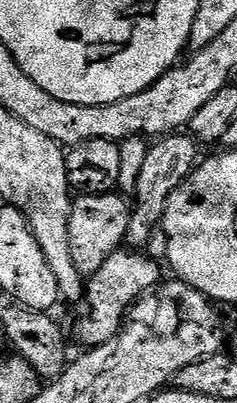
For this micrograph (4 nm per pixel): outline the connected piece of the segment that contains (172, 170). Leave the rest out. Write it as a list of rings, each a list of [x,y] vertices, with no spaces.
[[[184,131],[167,134],[149,144],[146,151],[146,164],[143,165],[141,173],[134,178],[136,198],[131,198],[130,201],[132,218],[128,228],[127,244],[133,250],[143,250],[144,244],[155,233],[157,236],[158,230],[164,224],[164,212],[170,195],[174,195],[174,191],[178,191],[178,187],[182,187],[185,179],[196,170],[202,157],[200,152],[202,149],[196,138]]]

